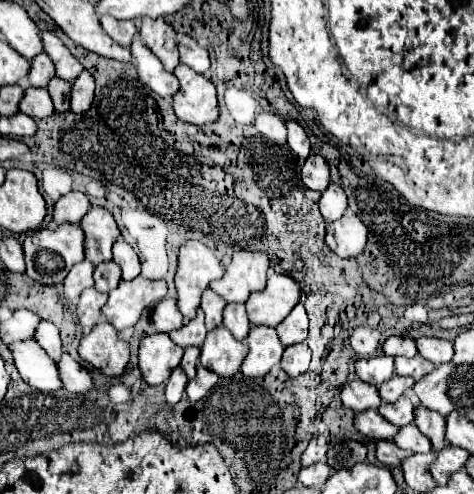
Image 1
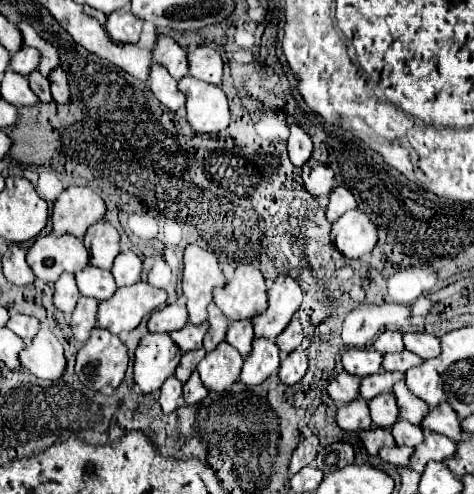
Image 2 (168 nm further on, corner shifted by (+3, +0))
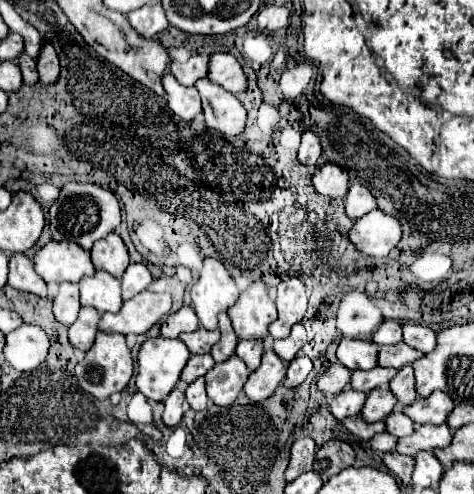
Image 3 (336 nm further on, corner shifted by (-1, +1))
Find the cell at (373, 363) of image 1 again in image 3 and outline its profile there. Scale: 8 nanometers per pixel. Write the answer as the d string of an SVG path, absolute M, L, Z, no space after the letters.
M342 338L336 356L350 370L370 370L378 366L378 346L374 342Z

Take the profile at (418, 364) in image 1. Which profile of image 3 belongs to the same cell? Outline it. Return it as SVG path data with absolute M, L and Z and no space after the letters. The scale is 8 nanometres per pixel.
M400 342L396 346L382 346L380 354L378 354L378 364L386 366L386 368L398 368L400 370L402 366L412 364L418 358L422 358L422 352Z

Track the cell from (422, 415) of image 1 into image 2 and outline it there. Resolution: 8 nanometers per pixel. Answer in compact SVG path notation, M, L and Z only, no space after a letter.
M398 381L394 385L394 395L396 395L396 401L398 401L400 419L406 419L414 425L420 425L420 421L428 413L428 405L424 405L422 399L418 399L414 393L410 393L410 389L406 387L404 381Z

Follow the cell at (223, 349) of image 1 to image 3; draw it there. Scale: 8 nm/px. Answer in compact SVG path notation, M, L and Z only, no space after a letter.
M232 354L228 360L214 364L206 372L206 390L208 398L218 406L230 406L236 402L250 370L246 368L244 360L240 360L236 354Z

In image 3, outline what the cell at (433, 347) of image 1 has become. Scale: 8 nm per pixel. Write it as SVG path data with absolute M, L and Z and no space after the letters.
M404 324L404 342L424 354L432 352L436 348L436 332L432 332L426 326L420 324Z

